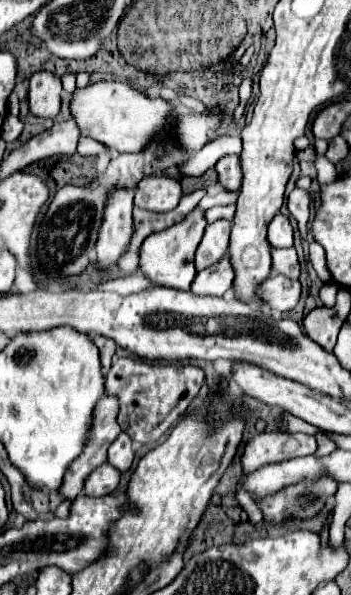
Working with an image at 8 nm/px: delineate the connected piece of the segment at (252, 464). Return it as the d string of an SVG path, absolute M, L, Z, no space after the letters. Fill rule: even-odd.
M260 433L246 445L246 451L242 455L242 467L244 467L244 473L250 473L266 463L312 455L316 449L318 449L318 441L312 435Z

